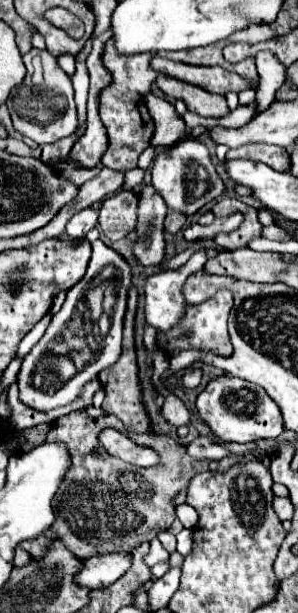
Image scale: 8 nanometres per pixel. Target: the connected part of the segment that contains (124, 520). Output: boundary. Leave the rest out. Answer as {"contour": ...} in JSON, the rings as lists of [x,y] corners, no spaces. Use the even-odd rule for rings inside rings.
{"contour":[[[70,412],[58,418],[54,428],[48,432],[46,440],[70,444],[68,448],[72,454],[72,468],[68,470],[66,480],[54,498],[54,526],[50,532],[44,532],[42,536],[22,544],[22,548],[32,558],[40,558],[54,540],[60,540],[78,558],[110,552],[130,554],[134,546],[150,542],[158,536],[158,532],[164,532],[172,526],[176,518],[174,508],[186,502],[186,488],[190,478],[200,472],[226,472],[240,462],[262,462],[262,458],[272,456],[272,450],[258,450],[258,456],[248,450],[246,454],[228,454],[222,460],[194,460],[176,440],[168,436],[144,434],[144,444],[148,442],[154,450],[158,450],[162,460],[158,466],[138,468],[106,454],[98,442],[98,432],[108,426],[122,428],[122,422],[118,422],[116,416],[90,418],[86,412]]]}

